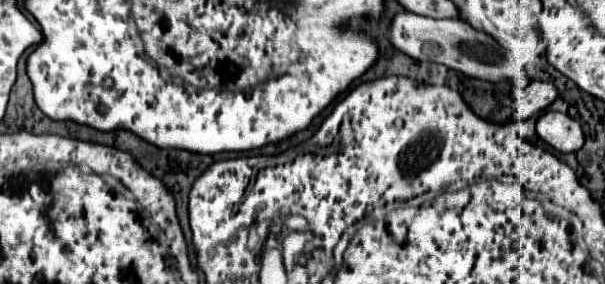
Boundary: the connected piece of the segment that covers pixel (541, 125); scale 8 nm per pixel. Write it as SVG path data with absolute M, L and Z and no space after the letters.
M544 113L536 121L536 133L560 153L576 153L584 145L582 125L566 113Z

